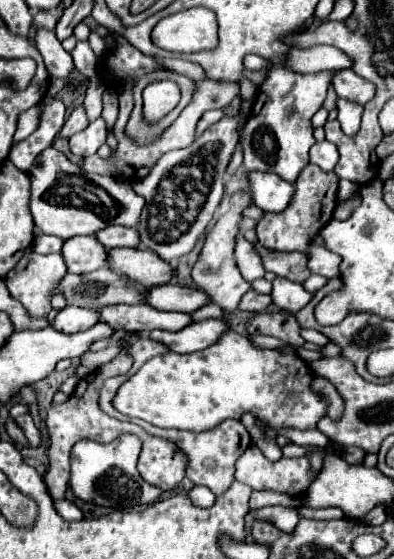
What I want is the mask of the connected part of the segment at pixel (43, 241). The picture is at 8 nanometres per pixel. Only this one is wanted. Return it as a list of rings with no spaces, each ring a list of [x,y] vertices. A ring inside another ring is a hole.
[[[38,234],[34,238],[32,250],[38,254],[50,254],[50,252],[60,252],[62,250],[64,240],[60,240],[58,236],[48,236],[48,234]]]

